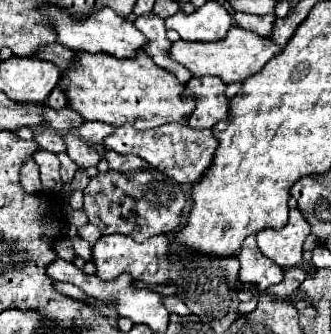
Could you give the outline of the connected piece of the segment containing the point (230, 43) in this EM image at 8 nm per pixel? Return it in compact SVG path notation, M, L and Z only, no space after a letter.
M231 27L227 37L215 43L185 43L185 41L175 41L171 47L171 57L183 63L189 71L193 71L195 77L203 75L215 75L223 83L235 83L235 81L245 81L247 77L259 73L265 63L275 57L281 51L277 43L273 43L269 37L261 37L253 31L245 31L241 27Z

